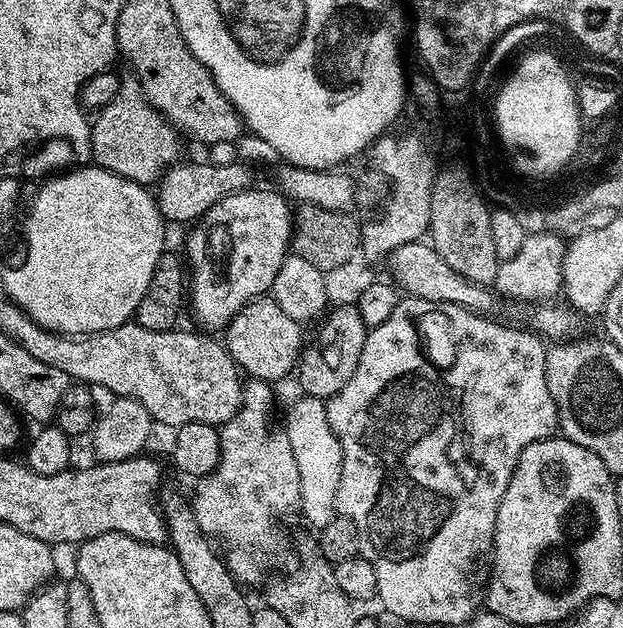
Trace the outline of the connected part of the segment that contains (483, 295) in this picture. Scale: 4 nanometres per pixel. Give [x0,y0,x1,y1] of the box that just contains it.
[387,239,498,314]

